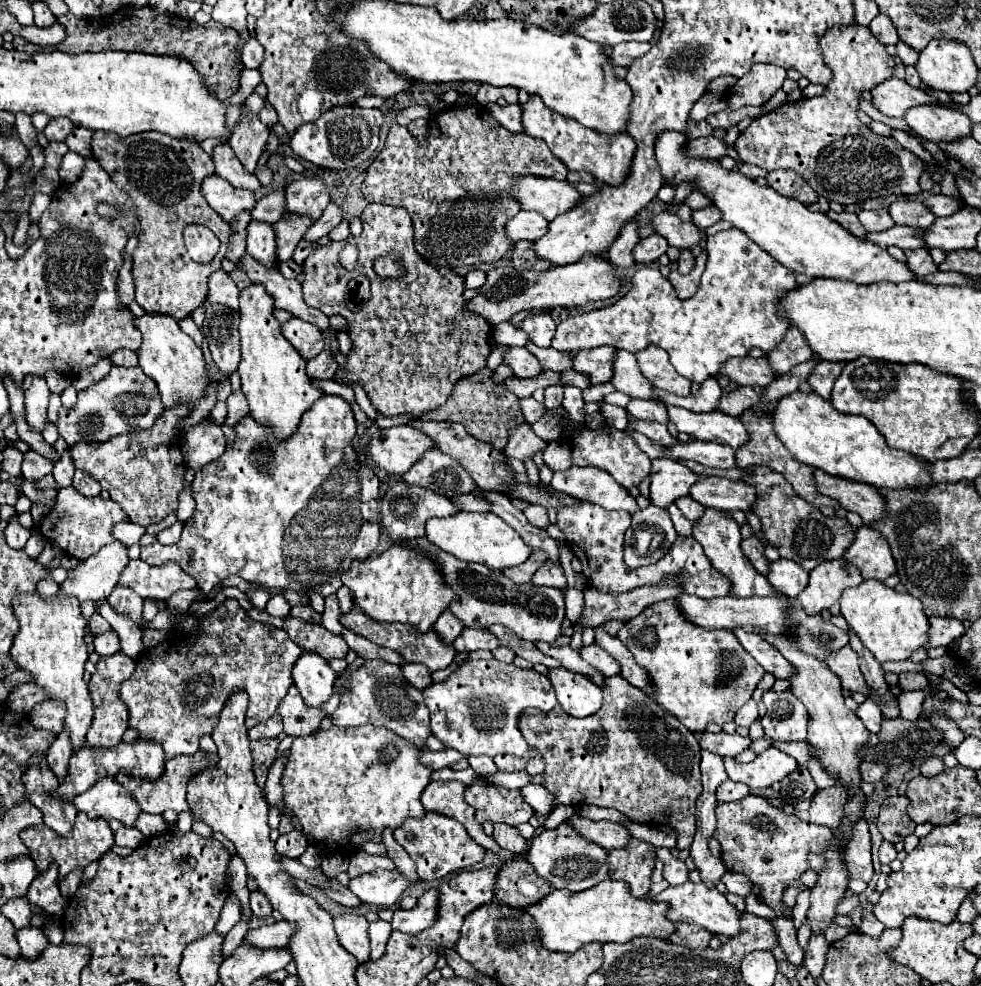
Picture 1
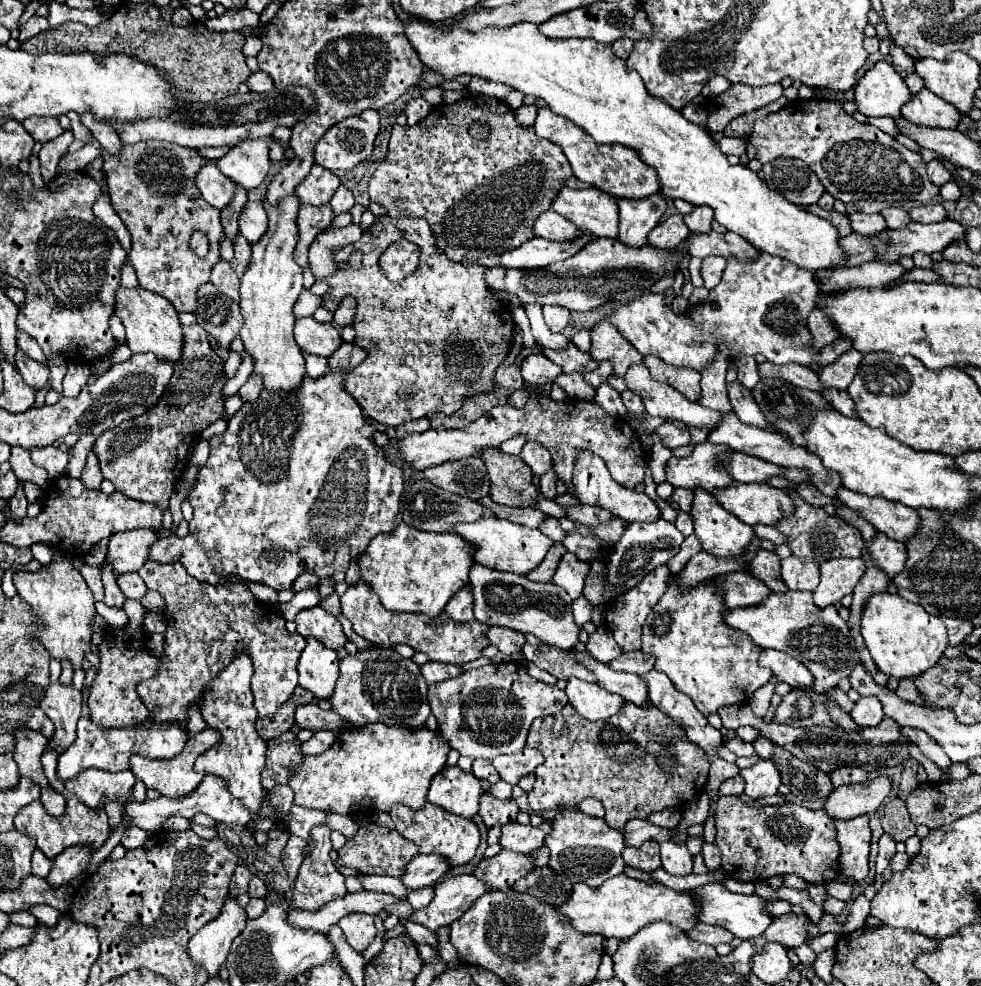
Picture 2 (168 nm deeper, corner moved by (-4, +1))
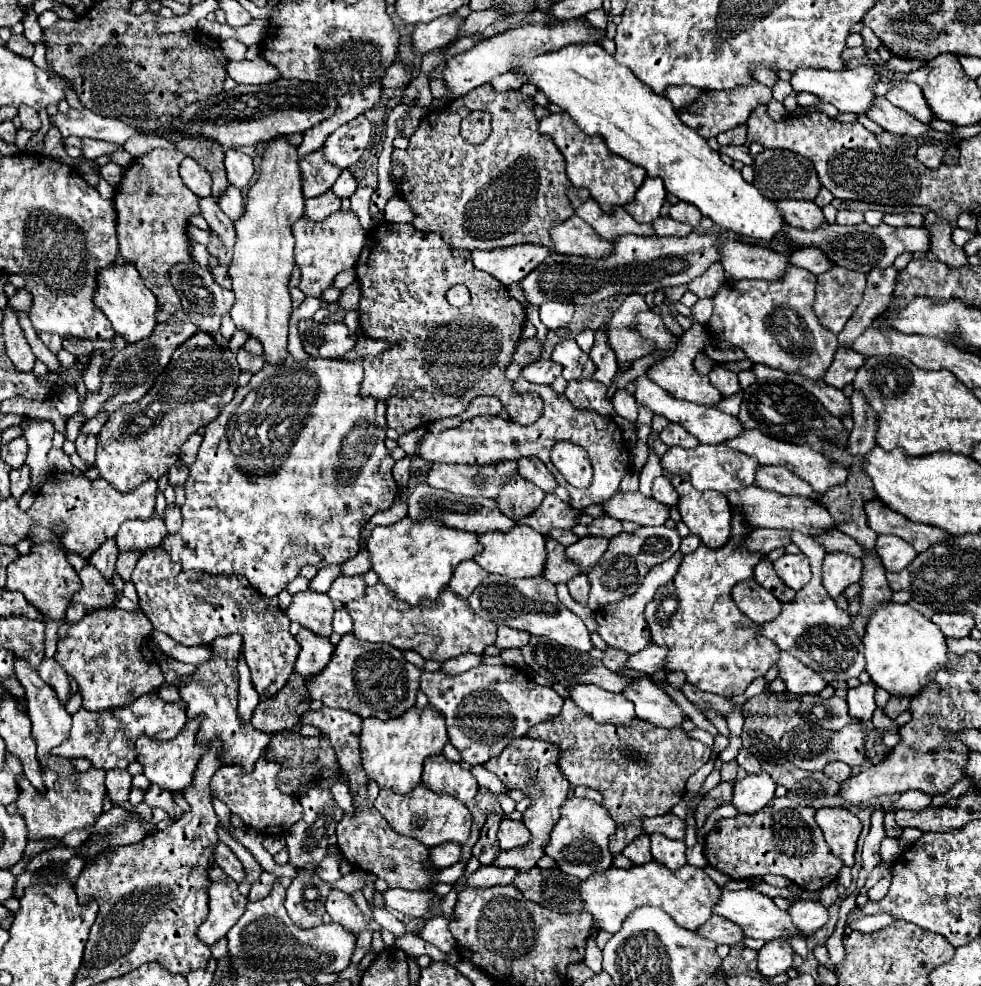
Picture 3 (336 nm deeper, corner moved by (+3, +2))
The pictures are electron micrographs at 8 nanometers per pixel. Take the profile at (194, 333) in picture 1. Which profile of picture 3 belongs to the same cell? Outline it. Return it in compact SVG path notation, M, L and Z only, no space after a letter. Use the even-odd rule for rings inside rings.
M196 332L176 348L166 370L144 398L116 410L98 434L96 468L118 492L132 492L144 480L160 480L178 460L180 446L200 426L216 420L236 392L240 368L228 348L214 344L208 332Z

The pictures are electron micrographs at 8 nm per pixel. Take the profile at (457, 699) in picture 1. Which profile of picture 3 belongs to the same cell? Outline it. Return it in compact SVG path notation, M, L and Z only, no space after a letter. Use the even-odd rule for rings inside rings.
M480 664L458 676L422 672L420 690L428 696L430 706L444 716L450 744L468 764L484 764L498 756L514 738L522 738L532 726L554 718L564 704L554 688L540 686L522 670L504 664Z

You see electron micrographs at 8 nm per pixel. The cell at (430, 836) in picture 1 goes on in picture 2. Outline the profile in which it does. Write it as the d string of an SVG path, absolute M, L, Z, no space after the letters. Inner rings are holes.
M425 803L423 809L409 809L407 805L393 805L389 811L395 829L415 845L419 845L421 853L439 853L451 861L451 865L465 865L475 857L479 847L479 827L473 819L465 819L461 815L453 815L433 803Z

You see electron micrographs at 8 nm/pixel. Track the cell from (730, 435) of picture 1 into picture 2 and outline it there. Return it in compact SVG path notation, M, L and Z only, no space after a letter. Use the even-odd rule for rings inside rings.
M727 413L727 415L723 417L723 421L719 423L719 429L713 429L713 431L709 433L709 439L711 439L713 443L729 445L733 451L739 451L739 453L745 453L745 455L751 455L751 457L757 457L757 459L775 463L775 465L779 465L779 467L795 467L795 469L803 469L803 471L807 471L811 485L817 487L821 493L825 493L825 495L831 497L831 499L837 495L837 489L843 485L839 473L825 469L823 463L821 463L821 459L819 459L817 455L809 453L805 447L799 447L799 445L791 443L789 439L781 437L779 433L765 431L765 429L761 429L761 427L741 423L739 417L737 417L735 413Z

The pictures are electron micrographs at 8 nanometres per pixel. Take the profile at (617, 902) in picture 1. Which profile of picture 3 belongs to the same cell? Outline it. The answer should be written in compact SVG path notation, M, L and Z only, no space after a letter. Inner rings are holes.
M650 862L634 866L632 870L622 870L610 866L604 874L594 874L580 884L580 898L584 900L584 910L594 916L598 930L618 932L626 916L640 906L658 906L672 916L676 924L688 930L696 930L712 916L712 906L720 898L720 888L714 880L696 866L682 866L676 872L668 872L662 864Z

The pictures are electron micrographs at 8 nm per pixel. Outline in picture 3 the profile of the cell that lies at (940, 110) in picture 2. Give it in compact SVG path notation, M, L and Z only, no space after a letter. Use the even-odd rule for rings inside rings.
M900 82L896 84L888 94L886 98L902 108L904 112L908 112L910 116L914 116L916 120L924 122L924 124L930 124L934 120L932 116L932 110L928 108L928 102L924 100L924 94L920 92L920 88L916 88L916 84L912 82Z

